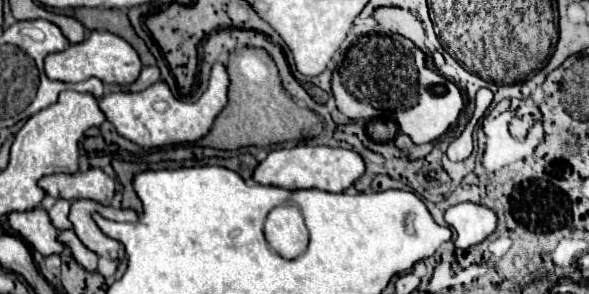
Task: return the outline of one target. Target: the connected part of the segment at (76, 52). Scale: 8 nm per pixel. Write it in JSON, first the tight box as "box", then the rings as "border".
{"box":[45,31,141,85],"border":[[[91,31],[81,43],[69,45],[61,53],[51,53],[45,57],[45,73],[53,81],[85,81],[89,77],[99,77],[103,83],[111,85],[131,85],[137,81],[141,73],[141,61],[135,49],[121,39],[119,35],[113,35],[109,31]]]}

